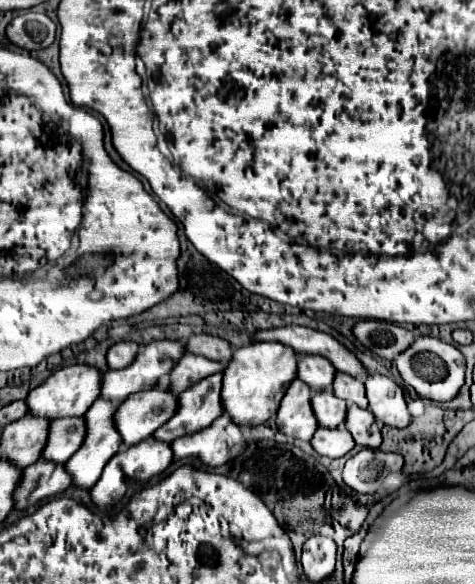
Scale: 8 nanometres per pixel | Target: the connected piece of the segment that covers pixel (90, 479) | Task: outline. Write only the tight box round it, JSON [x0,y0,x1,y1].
[65,399,123,489]

